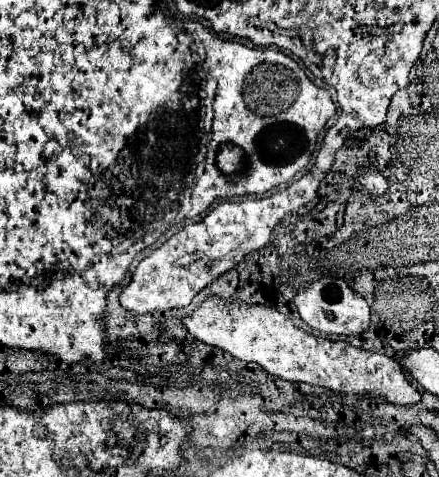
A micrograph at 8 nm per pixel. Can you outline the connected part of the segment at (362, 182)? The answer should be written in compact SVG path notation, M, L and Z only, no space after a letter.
M363 169L363 175L357 177L355 183L357 183L357 189L365 189L373 197L379 197L379 195L383 195L389 189L387 187L387 179L381 173L367 171L367 169Z

